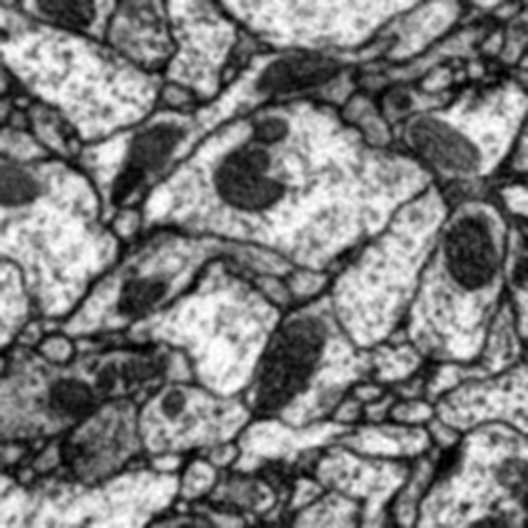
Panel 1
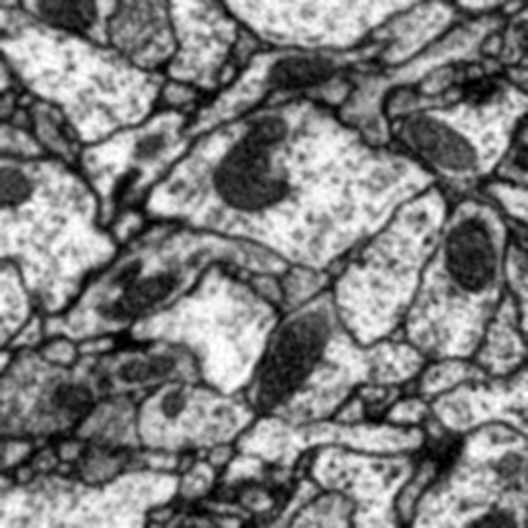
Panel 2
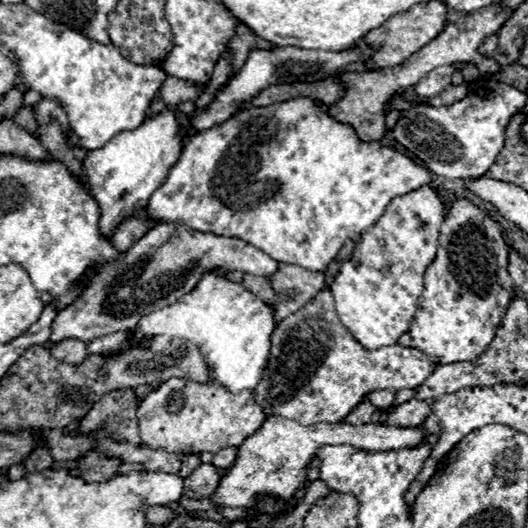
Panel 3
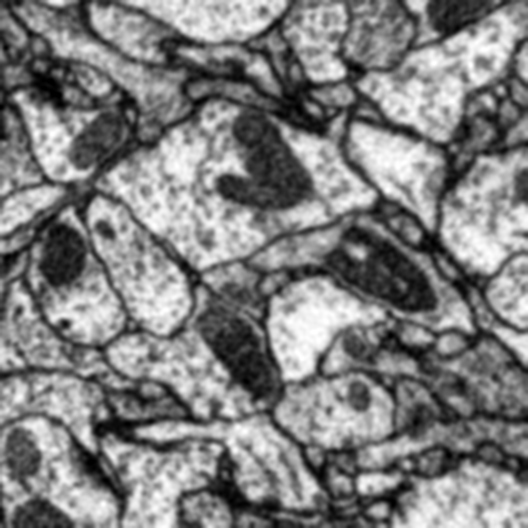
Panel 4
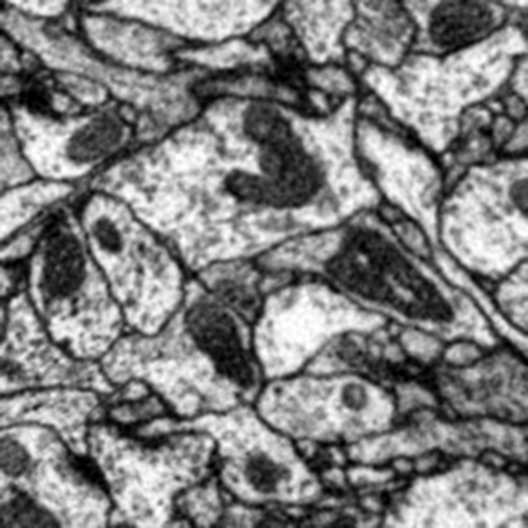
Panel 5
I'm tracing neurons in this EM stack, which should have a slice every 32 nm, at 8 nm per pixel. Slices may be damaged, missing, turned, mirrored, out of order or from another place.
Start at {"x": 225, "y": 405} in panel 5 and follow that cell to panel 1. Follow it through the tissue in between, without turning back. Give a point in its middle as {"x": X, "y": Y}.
{"x": 311, "y": 365}

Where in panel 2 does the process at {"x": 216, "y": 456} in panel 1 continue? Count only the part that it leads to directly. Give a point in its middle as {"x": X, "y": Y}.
{"x": 220, "y": 456}

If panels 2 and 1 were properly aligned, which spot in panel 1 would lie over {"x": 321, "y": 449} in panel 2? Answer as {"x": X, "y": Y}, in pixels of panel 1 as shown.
{"x": 321, "y": 449}

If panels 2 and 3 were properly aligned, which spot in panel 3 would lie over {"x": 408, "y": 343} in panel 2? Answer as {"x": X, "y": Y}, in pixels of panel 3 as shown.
{"x": 415, "y": 350}

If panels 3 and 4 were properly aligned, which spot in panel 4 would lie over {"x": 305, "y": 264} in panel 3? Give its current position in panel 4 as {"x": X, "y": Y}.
{"x": 212, "y": 264}

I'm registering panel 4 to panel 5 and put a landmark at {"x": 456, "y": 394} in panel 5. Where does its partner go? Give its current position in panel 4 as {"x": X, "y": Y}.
{"x": 447, "y": 388}

